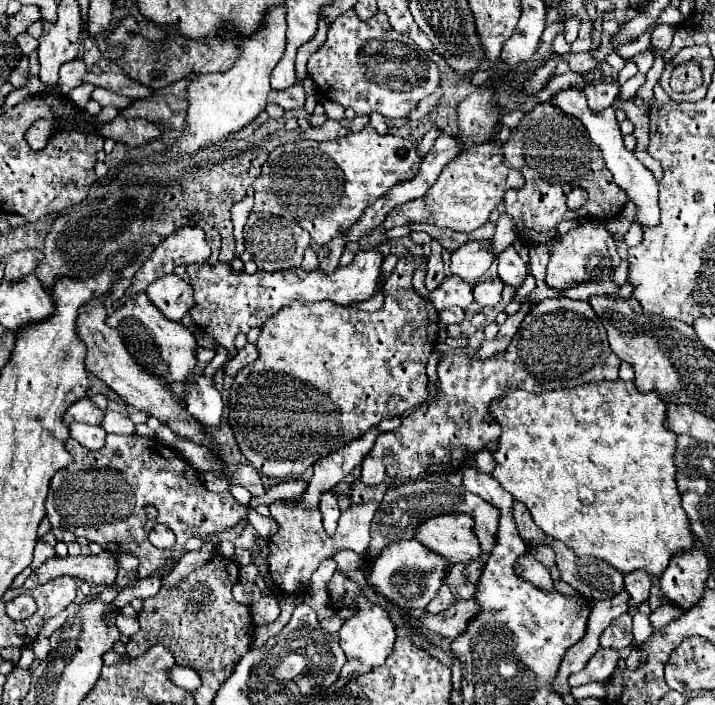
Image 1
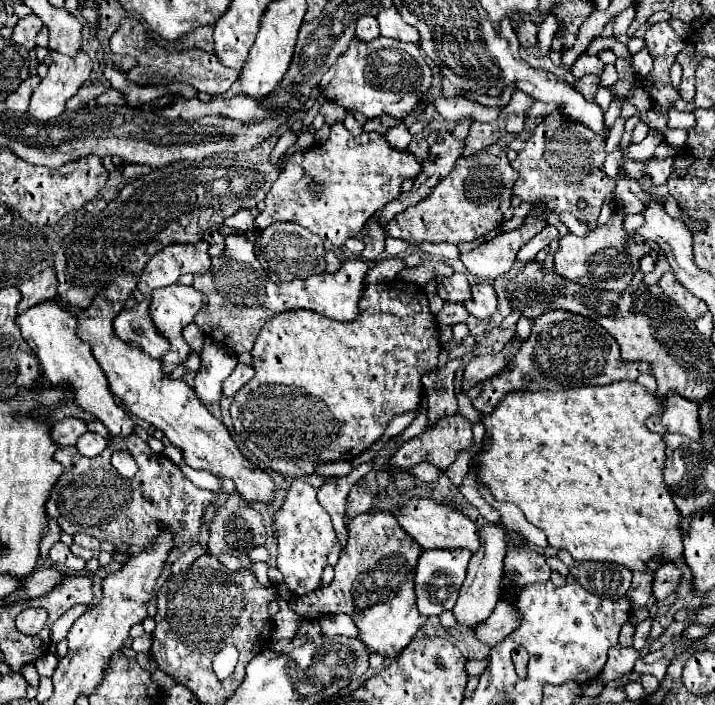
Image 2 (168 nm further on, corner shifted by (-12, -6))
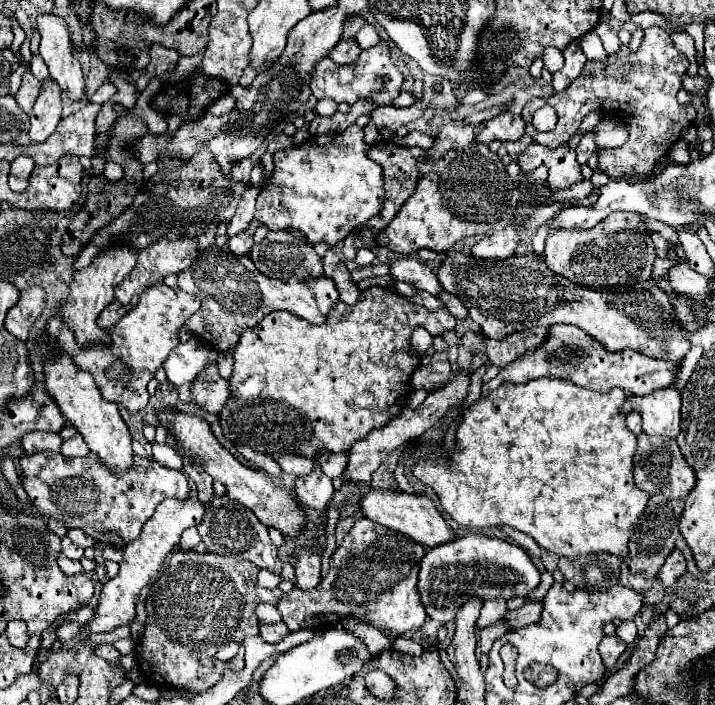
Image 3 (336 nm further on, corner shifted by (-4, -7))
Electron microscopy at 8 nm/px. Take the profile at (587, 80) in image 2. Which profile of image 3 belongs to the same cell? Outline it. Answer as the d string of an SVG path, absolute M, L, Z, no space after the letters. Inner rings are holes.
M648 27L644 31L644 41L636 53L622 47L616 55L608 55L604 61L588 61L584 73L576 77L564 91L546 97L544 103L554 107L558 113L558 123L552 131L540 133L532 125L532 115L538 109L538 101L530 101L522 117L526 121L526 133L540 145L556 147L566 143L576 129L580 127L582 119L590 111L610 111L620 109L622 121L630 125L630 139L620 149L602 149L600 153L600 167L612 177L620 177L630 181L638 177L640 181L648 179L652 169L658 161L662 161L670 147L680 139L682 129L692 125L696 119L696 111L688 105L680 105L677 101L677 92L681 88L681 76L688 69L689 62L685 55L678 52L672 45L668 33L660 27Z

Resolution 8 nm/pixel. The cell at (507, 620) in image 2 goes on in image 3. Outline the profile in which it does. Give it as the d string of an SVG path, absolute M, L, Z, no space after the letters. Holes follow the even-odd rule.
M532 601L532 603L526 603L520 609L508 611L500 621L506 623L508 629L516 629L516 627L524 627L524 625L536 623L538 617L540 617L540 601Z

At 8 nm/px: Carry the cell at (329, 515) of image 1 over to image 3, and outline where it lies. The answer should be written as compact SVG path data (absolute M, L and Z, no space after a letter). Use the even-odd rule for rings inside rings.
M316 463L312 473L298 477L296 495L306 507L316 509L316 511L326 511L326 505L328 505L330 497L334 495L332 479L328 475L324 475Z

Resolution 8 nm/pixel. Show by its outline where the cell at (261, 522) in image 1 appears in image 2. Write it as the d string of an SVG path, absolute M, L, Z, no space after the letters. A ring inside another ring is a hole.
M180 464L178 466L182 470L182 474L192 482L196 484L198 488L206 488L206 490L212 490L212 492L222 492L222 484L220 484L220 478L212 476L210 472L204 472L204 470L194 470L190 468L188 464Z

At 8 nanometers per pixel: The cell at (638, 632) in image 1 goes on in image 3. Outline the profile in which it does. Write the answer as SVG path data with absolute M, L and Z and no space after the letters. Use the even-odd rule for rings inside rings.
M622 621L622 625L616 629L616 635L618 635L626 645L630 645L632 641L636 641L638 631L636 631L634 621Z

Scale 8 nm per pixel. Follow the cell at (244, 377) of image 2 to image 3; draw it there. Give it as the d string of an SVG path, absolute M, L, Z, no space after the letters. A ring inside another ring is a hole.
M216 365L192 383L192 399L208 413L220 413L230 395L230 379L220 377Z

